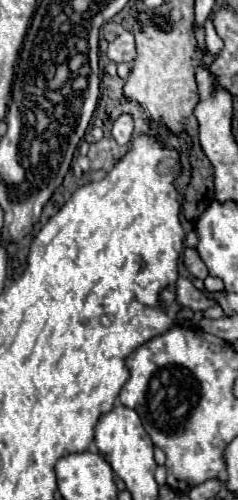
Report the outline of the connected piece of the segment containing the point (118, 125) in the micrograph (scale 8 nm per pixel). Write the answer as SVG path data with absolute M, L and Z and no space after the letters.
M121 115L115 121L111 133L119 145L127 145L131 141L131 133L133 133L133 119L129 115Z

